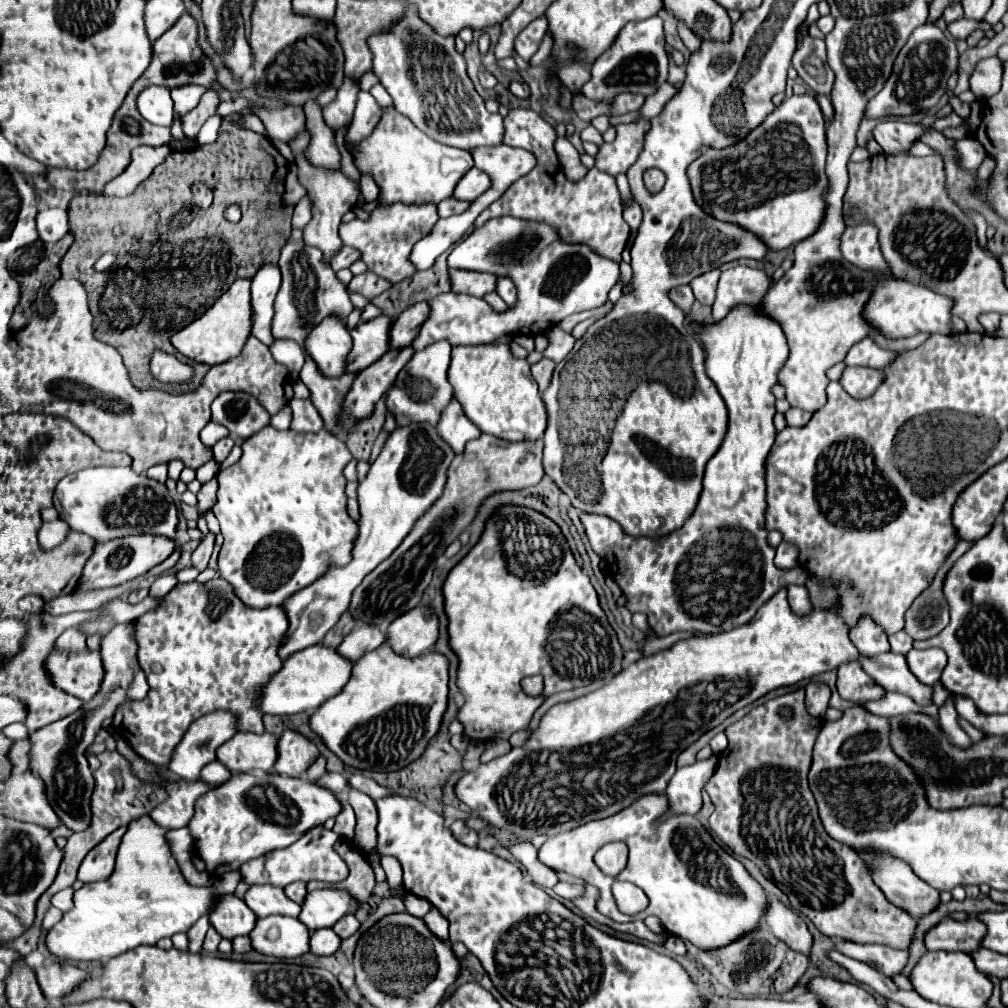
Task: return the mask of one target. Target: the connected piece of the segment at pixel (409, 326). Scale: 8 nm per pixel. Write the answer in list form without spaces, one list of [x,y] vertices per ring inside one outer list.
[[[425,302],[413,304],[411,308],[407,308],[407,312],[403,312],[403,316],[399,316],[399,320],[395,320],[393,326],[391,326],[389,346],[391,348],[411,346],[411,342],[417,336],[425,318],[427,318],[427,304]]]

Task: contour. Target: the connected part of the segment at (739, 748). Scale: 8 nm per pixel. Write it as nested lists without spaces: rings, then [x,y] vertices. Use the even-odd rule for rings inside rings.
[[[803,688],[767,700],[765,704],[745,714],[741,720],[733,722],[725,730],[729,746],[719,752],[715,774],[705,786],[715,806],[715,812],[709,818],[709,826],[737,856],[755,862],[761,874],[787,894],[791,908],[807,916],[819,932],[857,944],[885,944],[891,948],[909,950],[915,936],[917,920],[885,900],[883,892],[877,888],[871,874],[867,872],[867,864],[863,862],[863,858],[857,856],[847,844],[835,842],[825,832],[819,820],[817,804],[807,784],[807,772],[811,766],[811,750],[821,726],[823,720],[811,716],[805,708]],[[781,706],[793,708],[791,720],[779,718],[777,710]]]

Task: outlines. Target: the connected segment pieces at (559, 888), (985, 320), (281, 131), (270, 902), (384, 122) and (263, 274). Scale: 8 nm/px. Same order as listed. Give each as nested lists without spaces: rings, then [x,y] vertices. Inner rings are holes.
[[[559,882],[553,890],[555,890],[557,896],[567,898],[567,900],[573,900],[573,898],[579,898],[579,896],[585,894],[585,886],[583,886],[583,884],[567,884],[567,882]]]
[[[995,312],[981,316],[981,324],[983,324],[983,328],[985,328],[985,334],[989,334],[989,336],[993,336],[993,334],[997,332],[999,322],[1001,322],[1001,316],[995,314]]]
[[[281,106],[277,110],[257,110],[257,116],[265,124],[267,136],[271,140],[291,140],[305,126],[303,108]]]
[[[251,886],[245,892],[245,904],[251,908],[251,912],[257,918],[267,916],[291,916],[297,918],[301,912],[301,906],[289,900],[283,892],[283,888],[271,888],[271,886]]]
[[[387,106],[373,132],[353,144],[353,164],[361,174],[369,174],[379,186],[379,206],[391,206],[395,202],[439,204],[451,196],[455,184],[473,166],[473,158],[467,150],[435,142],[407,116],[395,112],[395,106]]]
[[[263,266],[251,280],[251,308],[253,308],[253,336],[271,346],[271,318],[275,314],[273,302],[281,284],[277,266]]]

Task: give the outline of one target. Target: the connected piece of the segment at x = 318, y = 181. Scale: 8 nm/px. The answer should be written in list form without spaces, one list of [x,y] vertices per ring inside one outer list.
[[[305,128],[303,132],[299,132],[299,136],[295,136],[289,144],[293,156],[295,156],[295,164],[297,164],[297,178],[299,182],[305,186],[307,190],[307,196],[311,200],[311,222],[305,226],[303,230],[303,238],[307,240],[307,244],[311,246],[319,246],[319,250],[325,254],[325,260],[329,262],[329,258],[343,246],[341,238],[339,238],[339,224],[341,224],[341,216],[351,210],[357,202],[357,194],[359,194],[359,188],[357,184],[353,184],[349,178],[345,178],[339,170],[329,170],[329,168],[317,168],[313,166],[307,156],[305,156],[305,150],[311,142],[311,134],[309,130]]]

